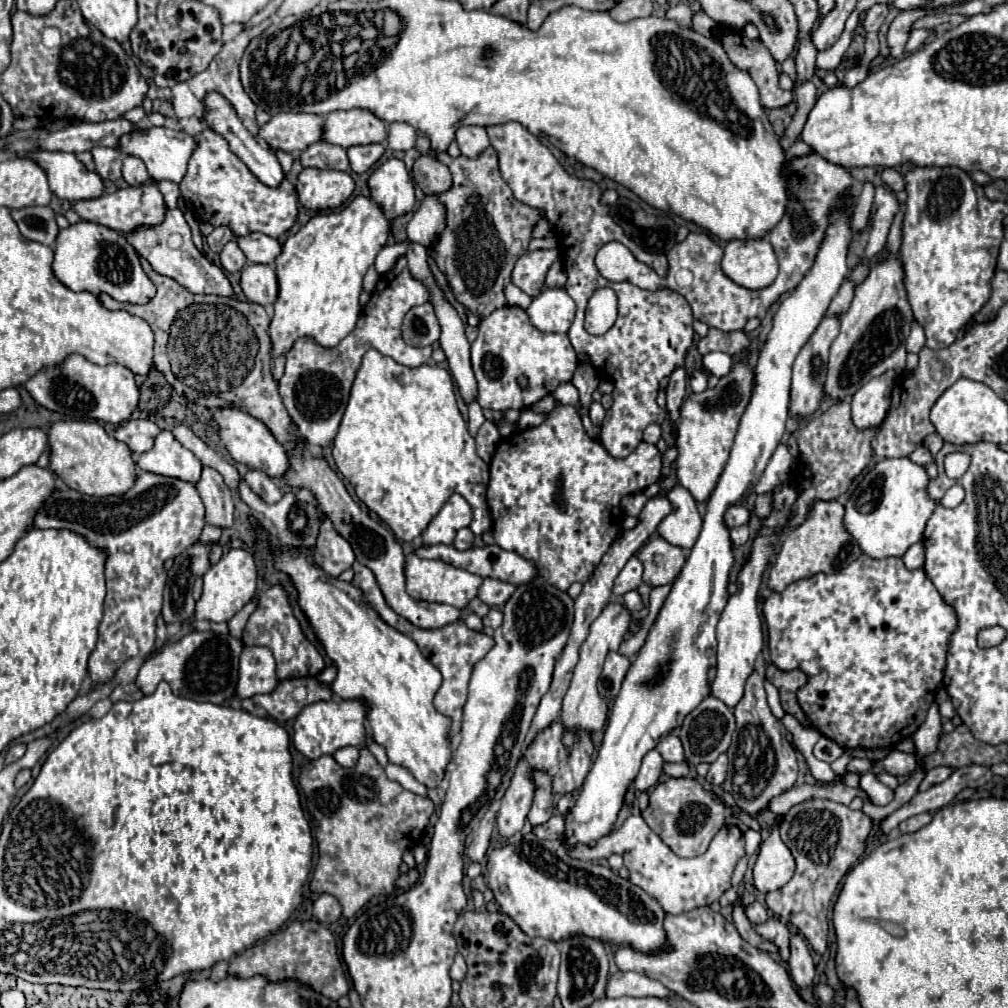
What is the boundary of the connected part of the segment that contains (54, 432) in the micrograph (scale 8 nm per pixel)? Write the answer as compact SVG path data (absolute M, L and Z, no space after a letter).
M53 421L47 429L49 471L67 487L85 495L119 495L135 481L135 465L125 443L107 435L97 421Z

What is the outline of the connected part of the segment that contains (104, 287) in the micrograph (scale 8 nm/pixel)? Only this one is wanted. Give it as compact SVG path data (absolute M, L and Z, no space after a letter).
M81 221L59 231L55 241L53 273L71 291L89 291L93 295L107 293L113 299L127 303L149 303L155 297L155 285L141 269L137 251L121 233L97 223Z

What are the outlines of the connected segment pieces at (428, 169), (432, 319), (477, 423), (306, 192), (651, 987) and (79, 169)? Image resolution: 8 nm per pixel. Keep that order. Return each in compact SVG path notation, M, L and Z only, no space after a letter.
M421 155L413 165L415 183L423 189L423 193L443 193L451 189L451 173L449 167L437 161L431 155Z
M431 303L413 307L403 319L403 339L409 345L425 347L439 339L439 321Z
M477 400L468 404L468 430L471 436L475 437L478 433L479 427L485 422L483 409Z
M303 169L297 181L297 195L303 207L327 211L341 207L353 193L353 179L345 171Z
M617 971L607 981L605 997L613 999L613 997L623 997L623 995L631 995L631 997L667 997L667 995L671 995L671 991L665 989L659 981L653 981L653 979L649 979L645 975L639 975L635 971L627 971L627 973Z
M37 151L31 157L45 169L51 191L63 201L97 199L105 193L103 179L89 171L73 153Z

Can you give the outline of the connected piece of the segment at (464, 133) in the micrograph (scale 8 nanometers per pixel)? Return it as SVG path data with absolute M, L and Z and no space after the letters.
M459 127L459 131L455 133L455 141L461 149L461 153L465 157L477 157L481 151L485 151L489 147L489 139L483 127Z

